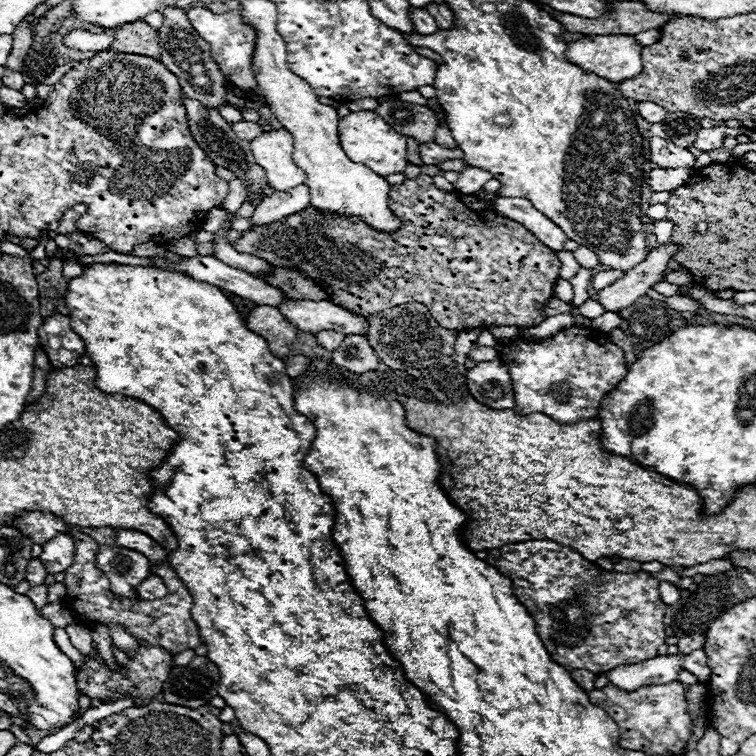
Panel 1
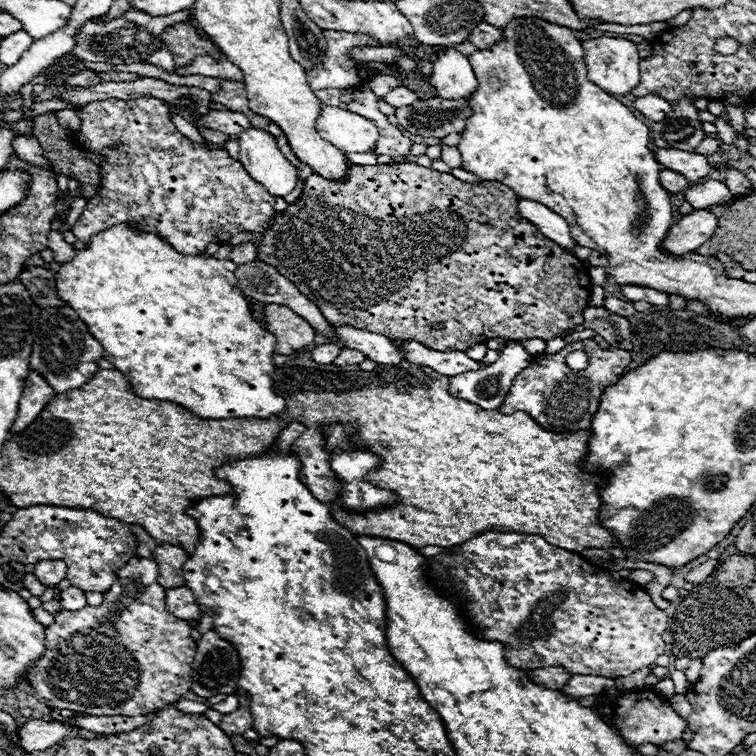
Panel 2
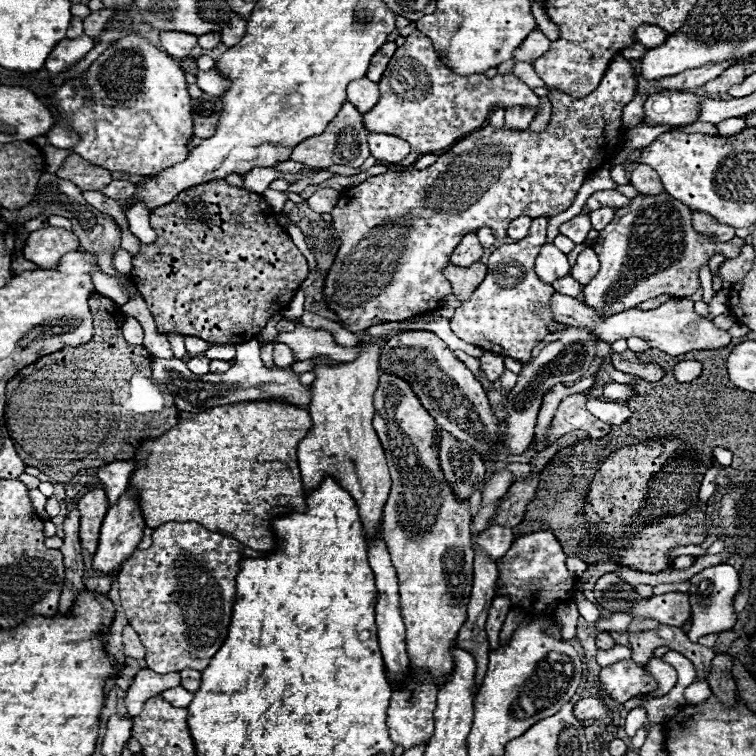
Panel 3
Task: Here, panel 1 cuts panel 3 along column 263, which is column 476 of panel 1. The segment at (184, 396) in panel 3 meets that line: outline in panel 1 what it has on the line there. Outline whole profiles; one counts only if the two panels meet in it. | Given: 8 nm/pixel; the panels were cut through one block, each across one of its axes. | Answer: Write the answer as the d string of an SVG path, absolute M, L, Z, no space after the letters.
M500 360L474 364L466 372L466 386L470 394L484 406L494 410L514 408L512 378Z

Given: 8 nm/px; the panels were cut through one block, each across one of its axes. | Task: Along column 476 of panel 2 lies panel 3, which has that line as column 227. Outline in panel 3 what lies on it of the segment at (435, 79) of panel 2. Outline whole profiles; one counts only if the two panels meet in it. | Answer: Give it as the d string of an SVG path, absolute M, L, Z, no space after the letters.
M214 68L206 70L206 72L198 72L196 84L200 86L200 90L204 90L210 96L222 96L224 90L230 86L230 82L226 78L222 78Z

